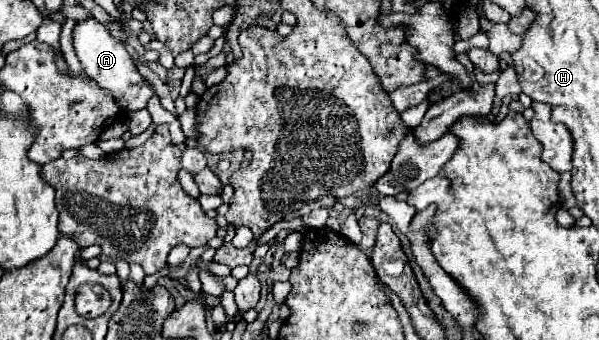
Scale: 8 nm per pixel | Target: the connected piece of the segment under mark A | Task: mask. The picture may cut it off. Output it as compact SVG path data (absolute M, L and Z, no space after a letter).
M87 19L87 21L77 23L77 27L75 27L75 53L77 53L83 69L87 71L87 75L91 79L95 79L95 83L99 83L99 87L107 89L109 95L115 97L115 103L119 103L119 107L125 113L133 113L133 111L147 107L147 101L153 95L153 89L137 73L133 59L127 53L125 45L119 43L117 39L113 39L99 21Z

